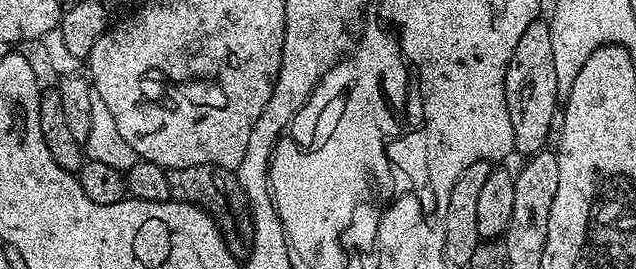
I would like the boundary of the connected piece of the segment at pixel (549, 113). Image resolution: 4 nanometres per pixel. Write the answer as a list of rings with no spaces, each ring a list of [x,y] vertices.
[[[537,20],[526,28],[510,64],[506,68],[504,81],[506,108],[510,112],[510,124],[514,124],[515,153],[531,156],[549,145],[548,137],[553,137],[552,121],[558,118],[558,78],[554,68],[554,48],[550,40],[550,25],[547,21]]]

